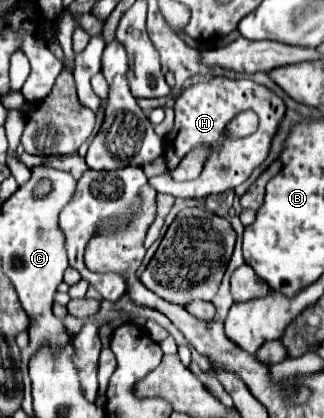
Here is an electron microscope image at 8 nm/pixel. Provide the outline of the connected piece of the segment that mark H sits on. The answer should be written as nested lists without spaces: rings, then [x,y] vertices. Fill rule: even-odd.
[[[215,76],[209,82],[199,82],[181,92],[175,100],[175,138],[171,138],[173,150],[165,150],[169,160],[169,170],[175,170],[179,162],[197,146],[209,148],[209,156],[203,164],[203,172],[197,180],[191,182],[175,182],[169,174],[149,178],[149,184],[163,194],[171,194],[175,198],[205,198],[209,194],[221,194],[225,190],[233,190],[243,184],[251,172],[265,162],[271,152],[271,142],[279,130],[281,120],[285,118],[285,102],[271,92],[267,86],[261,86],[253,80],[231,80],[225,76]],[[245,110],[253,110],[259,116],[259,128],[245,138],[231,138],[227,134],[227,124]]]

